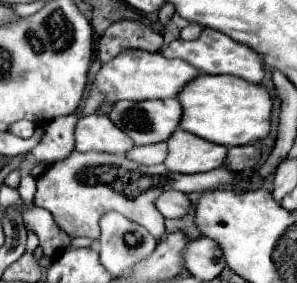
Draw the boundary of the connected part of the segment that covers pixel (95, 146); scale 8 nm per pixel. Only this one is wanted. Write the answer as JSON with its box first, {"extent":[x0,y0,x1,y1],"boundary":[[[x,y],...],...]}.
{"extent":[74,113,134,153],"boundary":[[[78,113],[78,123],[74,129],[78,151],[106,151],[106,153],[126,153],[134,147],[130,137],[122,133],[106,115]]]}

